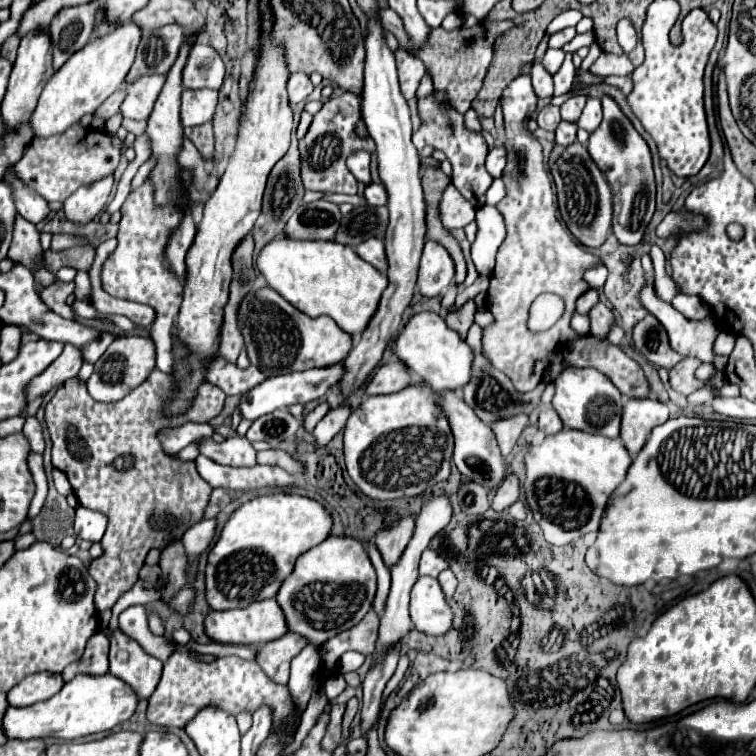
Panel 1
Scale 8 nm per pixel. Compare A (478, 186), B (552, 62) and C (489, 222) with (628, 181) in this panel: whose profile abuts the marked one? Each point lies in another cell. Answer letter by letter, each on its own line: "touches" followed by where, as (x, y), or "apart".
A: apart
B: apart
C: apart

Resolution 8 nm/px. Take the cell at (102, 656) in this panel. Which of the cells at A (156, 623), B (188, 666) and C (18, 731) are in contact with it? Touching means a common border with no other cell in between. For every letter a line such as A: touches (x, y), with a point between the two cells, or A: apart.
A: apart
B: apart
C: touches (87, 675)

